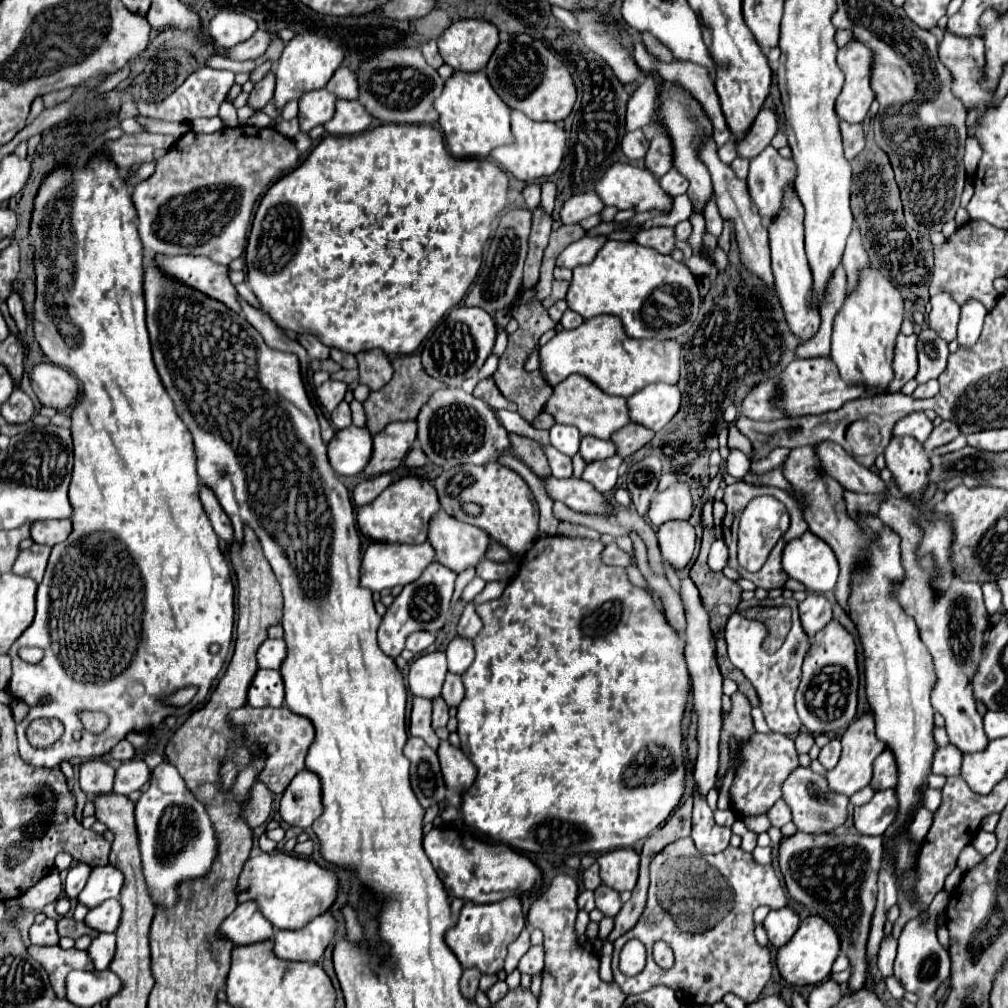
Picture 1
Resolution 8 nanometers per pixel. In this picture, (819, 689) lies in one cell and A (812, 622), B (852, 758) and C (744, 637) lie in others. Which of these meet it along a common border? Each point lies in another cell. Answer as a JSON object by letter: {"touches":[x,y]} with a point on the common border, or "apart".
{"A":{"touches":[822,627]},"B":{"touches":[846,727]},"C":{"touches":[798,685]}}

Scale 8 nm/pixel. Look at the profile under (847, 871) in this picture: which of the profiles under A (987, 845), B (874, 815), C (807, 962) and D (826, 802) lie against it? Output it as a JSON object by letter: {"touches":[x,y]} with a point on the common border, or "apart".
{"A":"apart","B":{"touches":[868,835]},"C":{"touches":[831,927]},"D":{"touches":[814,833]}}

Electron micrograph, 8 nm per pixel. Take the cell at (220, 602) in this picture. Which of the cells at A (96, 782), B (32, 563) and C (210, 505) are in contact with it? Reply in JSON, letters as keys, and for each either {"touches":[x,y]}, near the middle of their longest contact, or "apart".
{"A":{"touches":[89,758]},"B":{"touches":[45,566]},"C":{"touches":[206,514]}}

